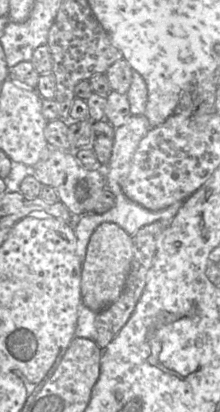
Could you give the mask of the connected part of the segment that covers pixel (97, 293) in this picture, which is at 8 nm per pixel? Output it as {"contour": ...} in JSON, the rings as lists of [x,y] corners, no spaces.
{"contour":[[[101,223],[91,235],[82,264],[81,303],[100,312],[116,301],[125,286],[132,258],[132,236],[116,223]]]}

